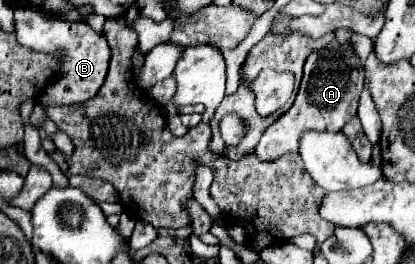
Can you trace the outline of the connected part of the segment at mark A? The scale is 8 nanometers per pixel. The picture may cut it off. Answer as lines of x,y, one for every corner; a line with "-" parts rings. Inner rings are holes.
333,40
327,44
325,50
311,52
305,62
305,74
293,106
263,132
255,148
259,160
275,160
285,152
297,152
297,142
303,130
341,130
341,126
345,126
345,122
357,114
361,88
361,60
353,48

